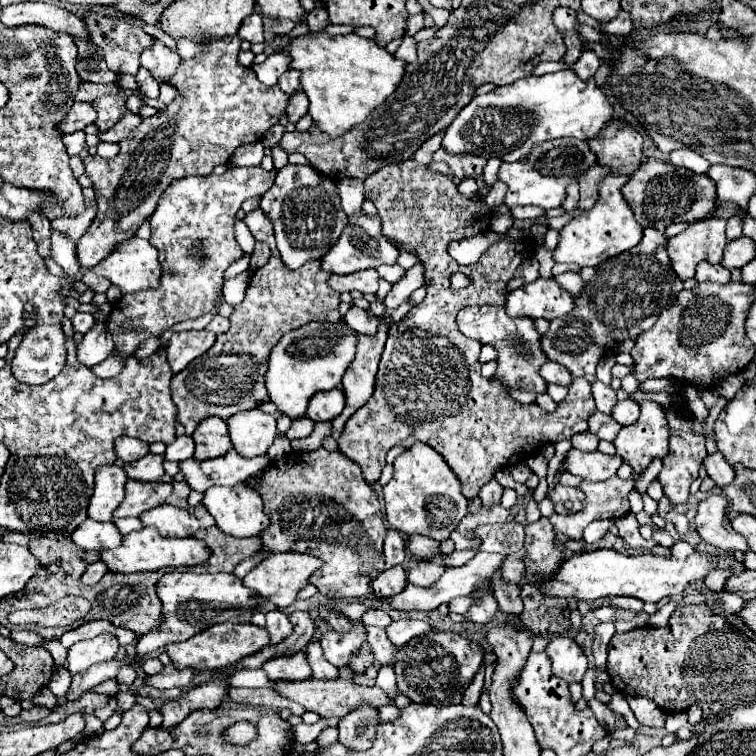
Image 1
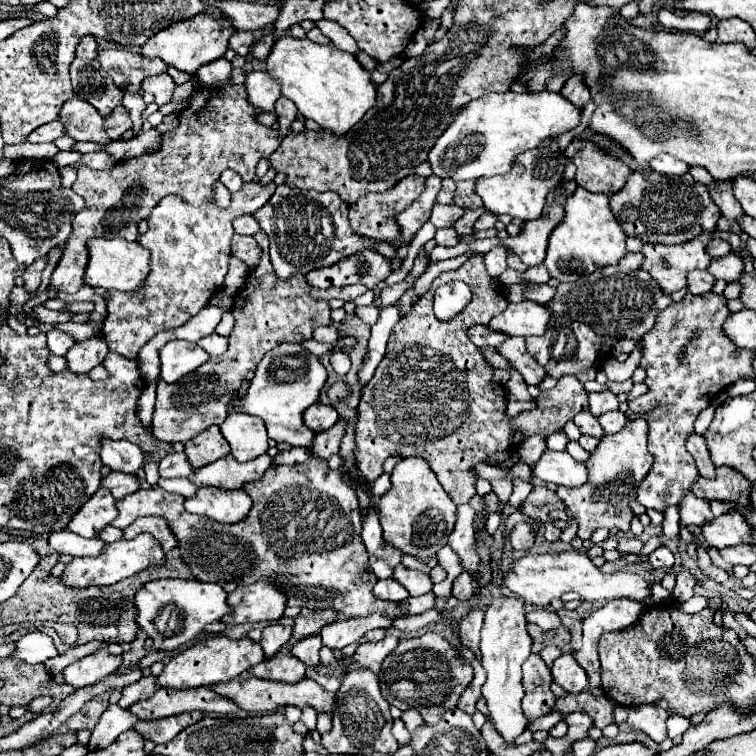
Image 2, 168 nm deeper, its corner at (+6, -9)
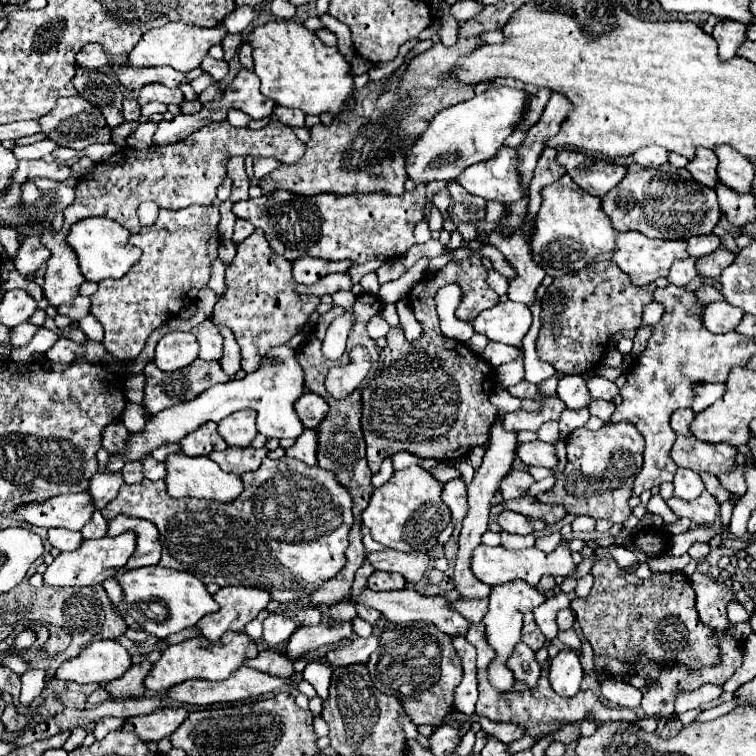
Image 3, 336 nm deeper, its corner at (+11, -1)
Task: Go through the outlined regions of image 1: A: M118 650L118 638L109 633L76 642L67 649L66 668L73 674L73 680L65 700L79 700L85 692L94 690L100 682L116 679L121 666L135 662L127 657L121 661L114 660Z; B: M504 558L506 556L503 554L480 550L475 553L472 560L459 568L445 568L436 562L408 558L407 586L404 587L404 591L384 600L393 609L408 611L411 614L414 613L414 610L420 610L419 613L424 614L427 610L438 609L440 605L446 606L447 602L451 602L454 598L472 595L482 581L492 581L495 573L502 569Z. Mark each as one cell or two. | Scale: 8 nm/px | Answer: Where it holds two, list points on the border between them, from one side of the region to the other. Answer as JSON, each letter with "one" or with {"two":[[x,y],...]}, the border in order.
{"A":{"two":[[112,659],[96,662],[73,675]]},"B":{"two":[[446,568],[444,573],[430,586],[418,586],[407,583]]}}

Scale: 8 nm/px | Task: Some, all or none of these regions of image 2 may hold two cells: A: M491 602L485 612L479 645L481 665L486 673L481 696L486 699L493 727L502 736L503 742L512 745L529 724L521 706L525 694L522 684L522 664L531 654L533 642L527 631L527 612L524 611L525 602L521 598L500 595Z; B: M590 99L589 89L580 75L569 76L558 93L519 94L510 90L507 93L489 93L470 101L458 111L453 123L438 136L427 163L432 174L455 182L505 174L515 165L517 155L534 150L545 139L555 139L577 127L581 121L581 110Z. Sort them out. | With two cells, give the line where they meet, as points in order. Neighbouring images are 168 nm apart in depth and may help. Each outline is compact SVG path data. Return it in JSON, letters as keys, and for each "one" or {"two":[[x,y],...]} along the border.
{"A":"one","B":{"two":[[559,91],[569,100],[580,110]]}}

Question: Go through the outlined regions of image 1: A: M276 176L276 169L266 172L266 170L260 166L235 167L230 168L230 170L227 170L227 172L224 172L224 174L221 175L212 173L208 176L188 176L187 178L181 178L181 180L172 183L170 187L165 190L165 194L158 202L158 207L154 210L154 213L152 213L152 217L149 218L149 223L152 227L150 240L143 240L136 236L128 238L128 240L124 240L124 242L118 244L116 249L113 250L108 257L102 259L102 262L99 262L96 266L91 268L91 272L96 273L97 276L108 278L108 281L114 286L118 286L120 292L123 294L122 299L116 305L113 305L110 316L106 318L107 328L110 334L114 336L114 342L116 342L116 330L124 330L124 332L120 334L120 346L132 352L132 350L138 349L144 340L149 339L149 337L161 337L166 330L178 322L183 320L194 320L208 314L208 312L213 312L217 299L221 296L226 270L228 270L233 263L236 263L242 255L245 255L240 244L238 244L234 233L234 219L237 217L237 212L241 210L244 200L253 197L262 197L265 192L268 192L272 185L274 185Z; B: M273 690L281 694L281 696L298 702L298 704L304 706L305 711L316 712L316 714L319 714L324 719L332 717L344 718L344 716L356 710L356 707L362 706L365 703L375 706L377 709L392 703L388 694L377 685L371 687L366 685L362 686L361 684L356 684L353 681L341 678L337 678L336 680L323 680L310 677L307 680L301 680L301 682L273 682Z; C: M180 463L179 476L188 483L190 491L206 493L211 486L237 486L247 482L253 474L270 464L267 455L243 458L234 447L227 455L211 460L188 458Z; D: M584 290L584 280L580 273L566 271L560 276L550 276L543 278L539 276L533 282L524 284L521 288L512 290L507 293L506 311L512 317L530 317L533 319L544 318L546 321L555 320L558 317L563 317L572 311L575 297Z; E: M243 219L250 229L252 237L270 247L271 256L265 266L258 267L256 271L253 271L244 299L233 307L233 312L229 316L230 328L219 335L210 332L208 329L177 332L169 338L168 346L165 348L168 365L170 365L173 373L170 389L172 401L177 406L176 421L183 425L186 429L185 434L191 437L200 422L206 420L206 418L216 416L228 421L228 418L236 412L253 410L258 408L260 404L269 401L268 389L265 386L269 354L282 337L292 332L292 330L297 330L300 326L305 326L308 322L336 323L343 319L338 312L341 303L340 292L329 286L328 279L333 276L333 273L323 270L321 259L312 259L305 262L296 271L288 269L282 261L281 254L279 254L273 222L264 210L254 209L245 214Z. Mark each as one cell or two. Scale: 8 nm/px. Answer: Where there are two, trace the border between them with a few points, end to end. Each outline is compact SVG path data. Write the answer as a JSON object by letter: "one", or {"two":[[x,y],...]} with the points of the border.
{"A":{"two":[[148,241],[157,249],[161,269],[159,283],[153,289],[144,289],[123,295]]},"B":"one","C":"one","D":{"two":[[555,277],[565,288],[574,297]]},"E":{"two":[[217,335],[211,347],[201,356],[196,357],[188,365],[173,374]]}}

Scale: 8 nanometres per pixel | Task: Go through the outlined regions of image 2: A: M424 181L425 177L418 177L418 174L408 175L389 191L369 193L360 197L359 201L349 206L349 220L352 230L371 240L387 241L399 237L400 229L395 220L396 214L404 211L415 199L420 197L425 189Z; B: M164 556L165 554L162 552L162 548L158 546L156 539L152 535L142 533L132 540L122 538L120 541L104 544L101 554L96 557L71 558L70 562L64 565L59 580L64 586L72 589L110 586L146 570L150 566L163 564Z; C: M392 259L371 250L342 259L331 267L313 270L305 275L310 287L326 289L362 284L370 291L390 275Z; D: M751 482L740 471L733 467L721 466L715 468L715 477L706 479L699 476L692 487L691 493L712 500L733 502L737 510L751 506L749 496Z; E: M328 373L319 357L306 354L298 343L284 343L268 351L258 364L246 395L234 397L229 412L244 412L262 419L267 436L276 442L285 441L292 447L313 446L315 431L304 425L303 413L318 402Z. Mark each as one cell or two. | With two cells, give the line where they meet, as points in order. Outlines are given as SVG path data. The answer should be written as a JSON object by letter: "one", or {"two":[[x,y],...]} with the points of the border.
{"A":"one","B":"one","C":"one","D":"one","E":"one"}

